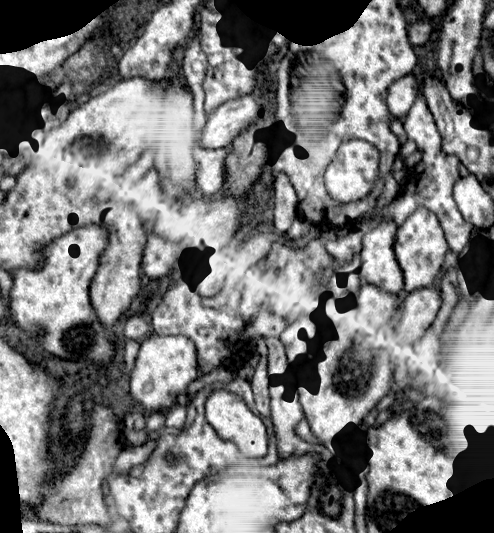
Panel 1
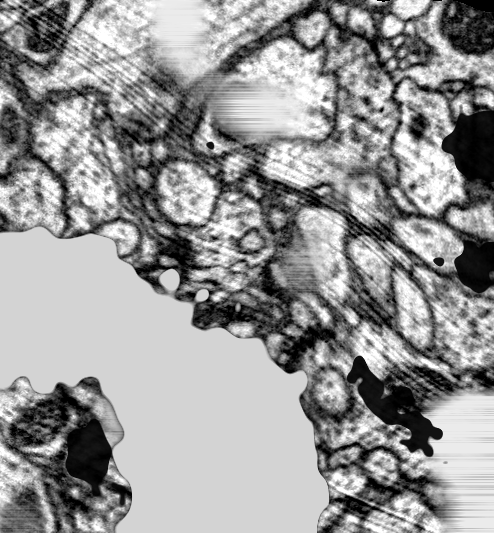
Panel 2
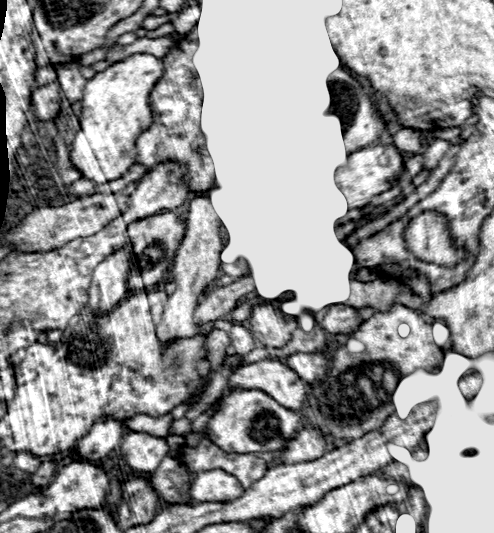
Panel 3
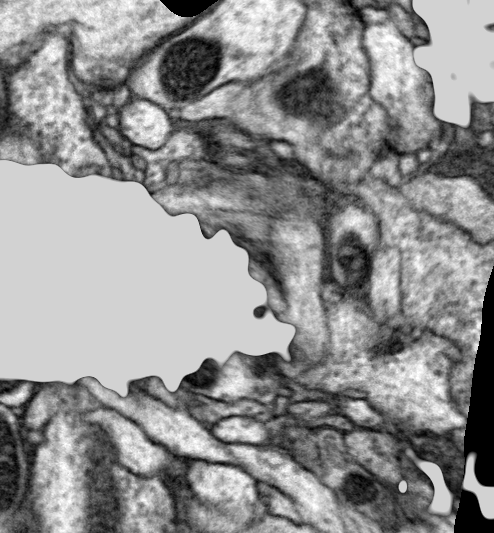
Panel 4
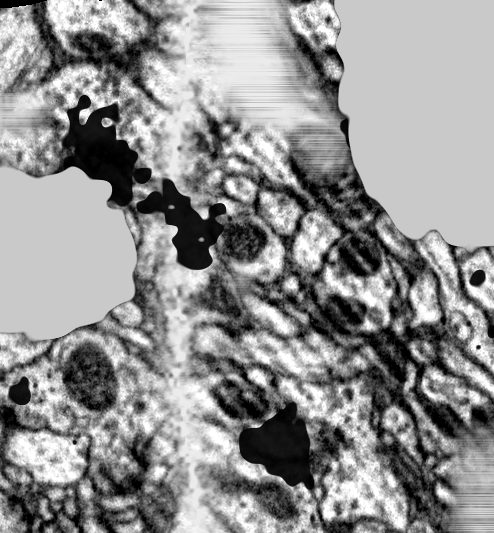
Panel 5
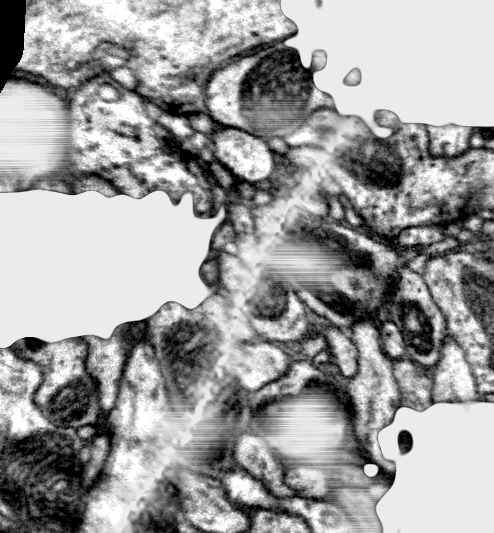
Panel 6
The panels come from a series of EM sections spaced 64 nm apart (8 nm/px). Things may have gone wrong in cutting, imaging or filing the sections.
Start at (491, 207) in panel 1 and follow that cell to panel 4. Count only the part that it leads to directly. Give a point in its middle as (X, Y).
(244, 431)

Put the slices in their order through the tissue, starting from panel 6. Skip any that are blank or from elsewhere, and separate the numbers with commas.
6, 5, 4, 3, 2, 1

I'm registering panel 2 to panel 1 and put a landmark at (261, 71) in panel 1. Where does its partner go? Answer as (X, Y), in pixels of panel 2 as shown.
(448, 346)

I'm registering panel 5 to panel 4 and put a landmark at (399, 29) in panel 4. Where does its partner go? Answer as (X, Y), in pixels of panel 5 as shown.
(21, 465)

